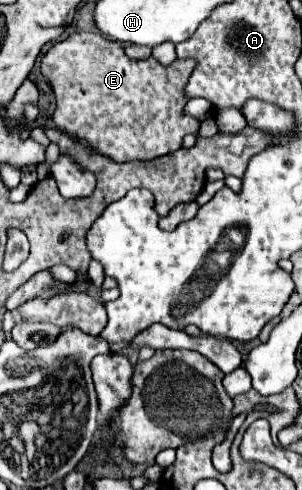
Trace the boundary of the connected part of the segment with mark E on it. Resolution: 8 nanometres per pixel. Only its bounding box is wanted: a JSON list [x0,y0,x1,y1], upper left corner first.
[40,32,200,162]

